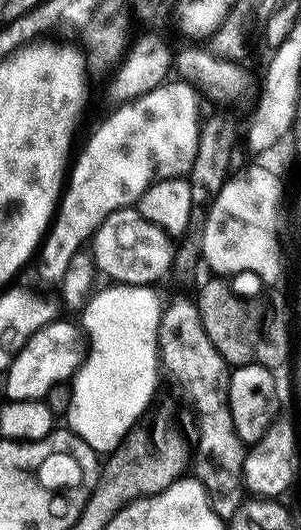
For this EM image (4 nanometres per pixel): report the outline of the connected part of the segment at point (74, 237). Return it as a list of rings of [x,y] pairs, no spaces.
[[[179,77],[172,79],[171,83],[162,83],[159,87],[151,86],[139,99],[115,106],[114,112],[87,137],[82,152],[79,155],[77,152],[69,168],[58,209],[54,212],[52,226],[40,244],[38,275],[44,282],[61,284],[68,261],[72,261],[74,254],[89,244],[94,230],[112,213],[134,207],[155,179],[177,179],[189,172],[198,152],[198,138],[202,136],[204,99],[195,84]]]

